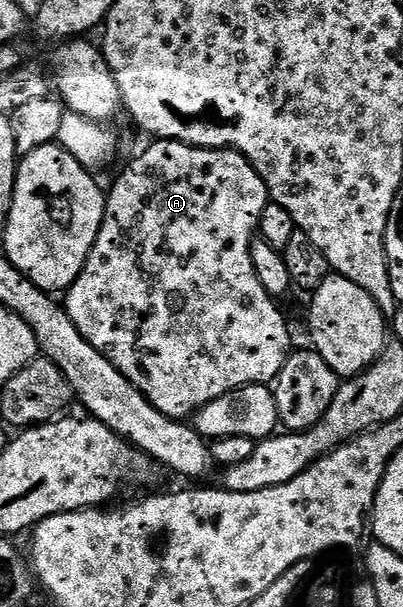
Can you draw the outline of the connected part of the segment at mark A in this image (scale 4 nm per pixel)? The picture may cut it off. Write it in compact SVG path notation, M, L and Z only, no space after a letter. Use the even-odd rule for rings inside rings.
M156 139L151 142L153 145L145 151L141 157L136 157L124 170L120 173L120 178L109 188L106 193L106 212L104 214L104 222L98 231L98 239L94 243L94 247L90 251L90 255L86 259L84 269L80 272L80 278L73 283L71 289L67 290L66 308L70 319L74 319L74 323L78 327L78 331L87 341L92 344L96 350L102 355L106 355L106 359L110 359L110 363L114 363L114 367L118 367L118 371L122 371L122 375L126 375L126 379L130 379L130 383L134 383L134 387L138 387L138 391L142 391L146 395L146 399L158 411L162 411L162 415L174 417L177 419L188 419L193 416L195 410L201 405L210 403L214 399L218 399L222 395L226 395L230 391L234 391L243 385L262 385L265 383L275 382L276 376L282 371L282 367L288 361L289 353L293 352L292 337L288 334L288 325L284 322L284 313L279 309L277 302L266 291L266 287L262 287L262 279L258 279L258 275L254 271L254 259L252 258L252 242L257 240L260 220L262 219L262 211L266 211L266 207L270 204L268 196L268 188L263 179L258 175L258 171L249 163L247 157L237 153L235 149L209 149L199 145L189 145L188 142L179 139Z

